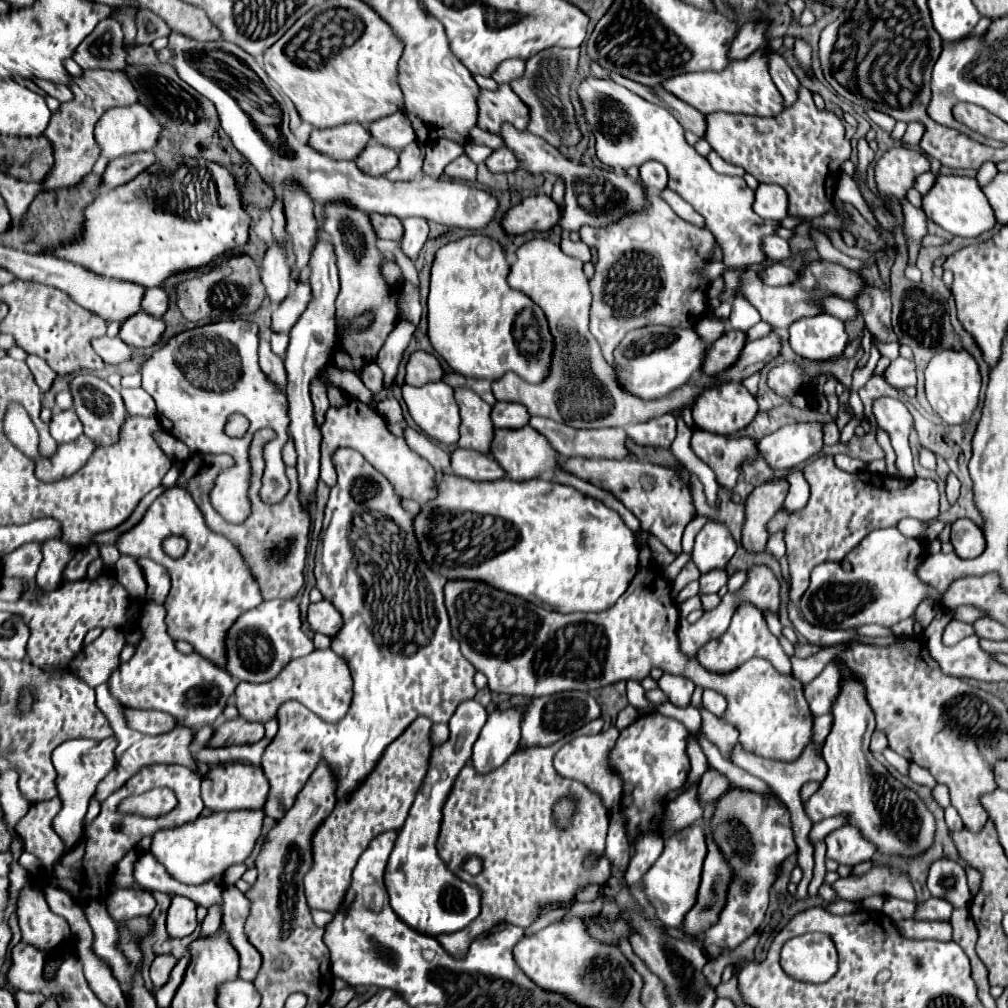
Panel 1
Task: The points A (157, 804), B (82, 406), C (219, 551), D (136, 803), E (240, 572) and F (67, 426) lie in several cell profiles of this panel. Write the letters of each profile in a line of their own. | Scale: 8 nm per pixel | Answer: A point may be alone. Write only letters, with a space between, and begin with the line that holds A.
A D
B
C E
F

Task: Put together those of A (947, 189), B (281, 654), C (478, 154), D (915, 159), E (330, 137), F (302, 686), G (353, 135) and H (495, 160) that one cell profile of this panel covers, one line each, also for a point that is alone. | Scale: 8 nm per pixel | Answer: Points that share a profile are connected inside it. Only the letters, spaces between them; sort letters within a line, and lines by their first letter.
A
B
C
D
E G
F
H

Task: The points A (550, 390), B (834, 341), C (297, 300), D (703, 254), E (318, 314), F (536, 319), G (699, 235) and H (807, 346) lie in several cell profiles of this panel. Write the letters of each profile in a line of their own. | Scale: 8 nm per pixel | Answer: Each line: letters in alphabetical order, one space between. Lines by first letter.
A
B H
C
D G
E
F

